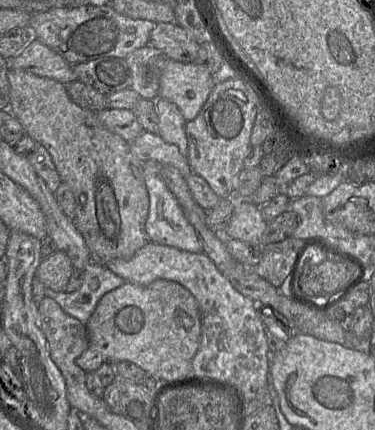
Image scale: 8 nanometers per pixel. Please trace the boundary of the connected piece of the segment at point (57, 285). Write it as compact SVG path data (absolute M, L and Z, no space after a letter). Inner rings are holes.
M58 250L42 259L35 276L46 288L56 292L66 292L73 270L74 267L68 255Z

